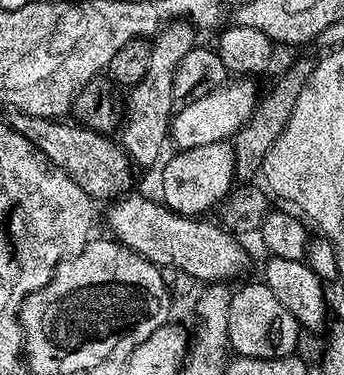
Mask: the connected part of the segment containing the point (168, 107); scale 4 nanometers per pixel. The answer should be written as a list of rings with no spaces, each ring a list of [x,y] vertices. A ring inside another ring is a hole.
[[[185,19],[165,24],[151,41],[150,63],[142,82],[127,89],[128,109],[122,112],[118,143],[124,149],[124,155],[137,169],[150,167],[156,159],[159,161],[164,143],[169,143],[174,115],[174,74],[178,74],[182,58],[186,58],[186,54],[190,54],[190,50],[197,47],[196,35],[197,29]]]

